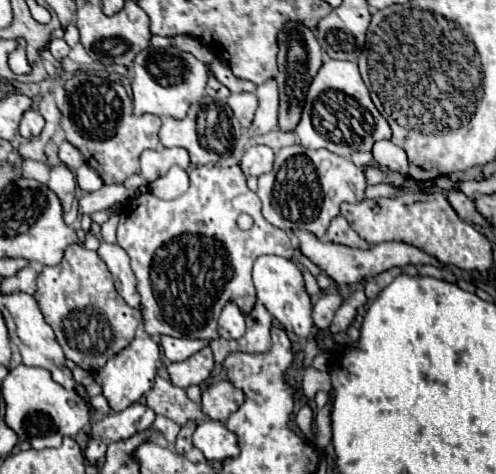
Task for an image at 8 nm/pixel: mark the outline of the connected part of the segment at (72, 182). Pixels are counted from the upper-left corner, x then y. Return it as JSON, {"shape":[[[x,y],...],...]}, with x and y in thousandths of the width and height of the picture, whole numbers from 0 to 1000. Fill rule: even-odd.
{"shape":[[[117,346],[105,354],[105,371],[97,380],[97,397],[109,401],[129,435],[129,447],[141,443],[145,422],[149,422],[149,401],[153,401],[153,371],[133,346]]]}

